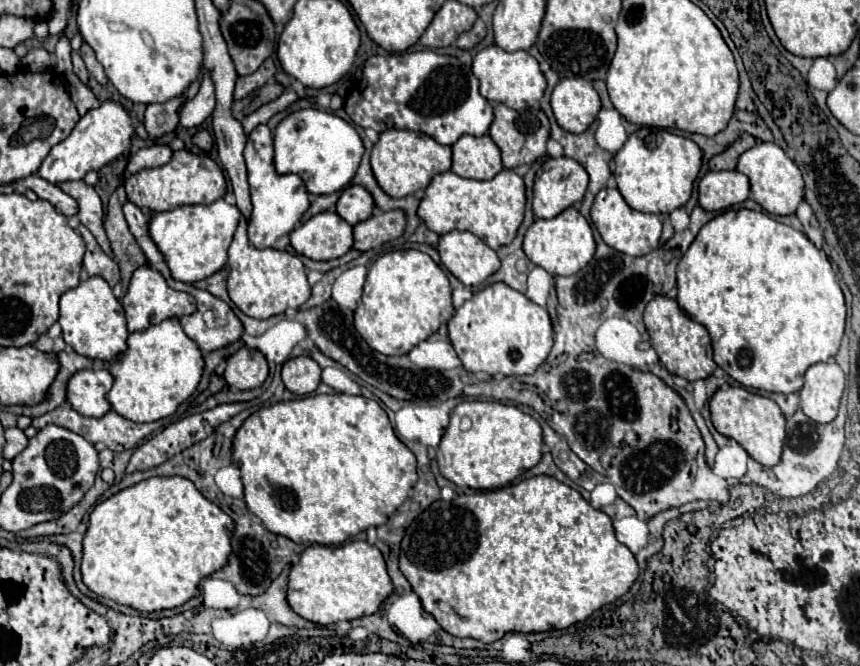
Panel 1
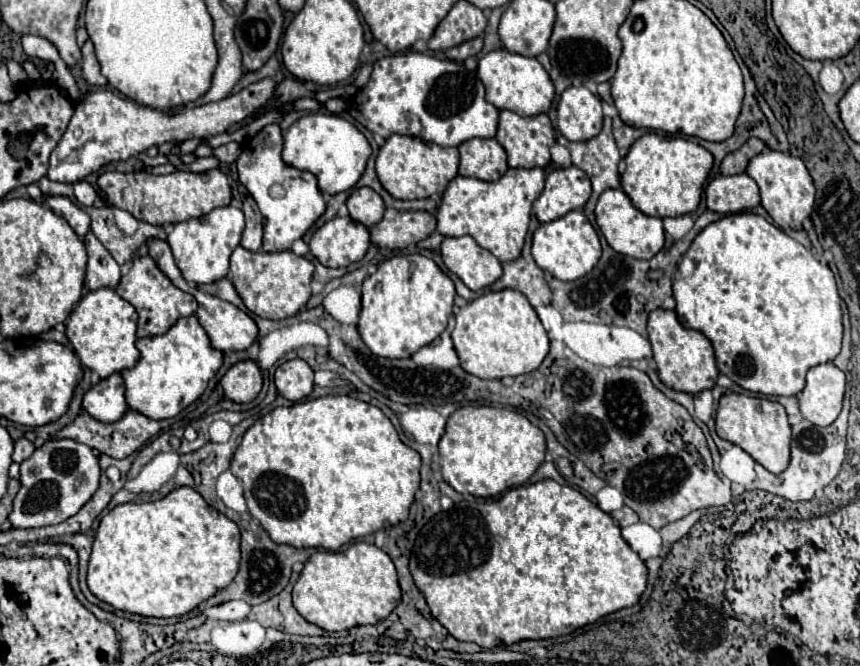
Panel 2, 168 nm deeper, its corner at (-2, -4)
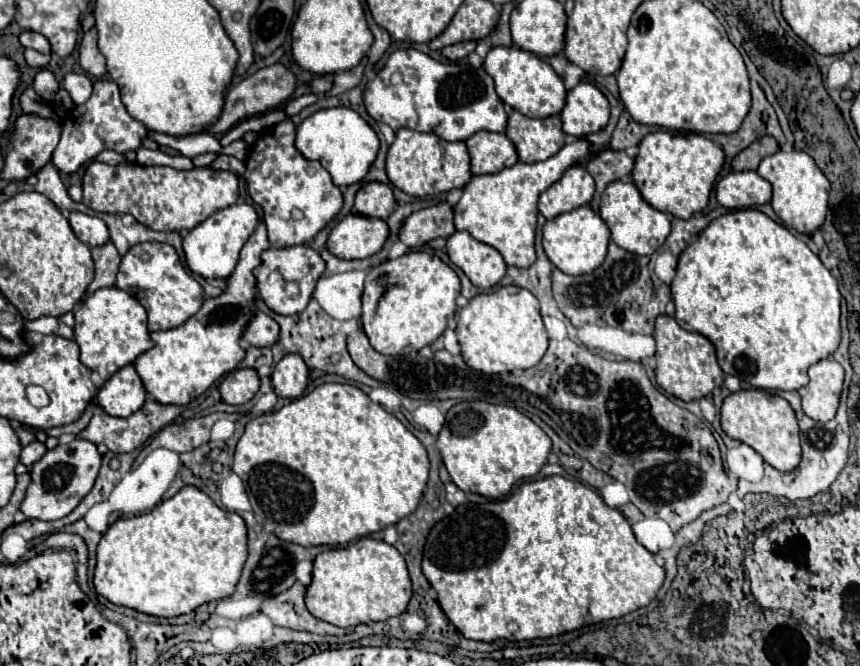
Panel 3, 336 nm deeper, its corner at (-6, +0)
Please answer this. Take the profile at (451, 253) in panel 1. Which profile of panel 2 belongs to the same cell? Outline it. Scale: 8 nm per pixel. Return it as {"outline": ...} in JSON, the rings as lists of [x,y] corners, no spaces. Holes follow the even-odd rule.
{"outline":[[[472,236],[444,238],[442,260],[446,268],[474,292],[494,284],[502,276],[500,260],[478,246]]]}

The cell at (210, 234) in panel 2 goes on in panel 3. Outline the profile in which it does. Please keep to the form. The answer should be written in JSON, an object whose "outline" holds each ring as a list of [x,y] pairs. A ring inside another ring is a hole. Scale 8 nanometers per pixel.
{"outline":[[[238,202],[224,210],[218,210],[216,214],[206,218],[202,224],[198,224],[194,230],[190,230],[184,236],[182,246],[186,252],[188,268],[202,278],[228,278],[236,268],[242,246],[252,236],[258,222],[260,222],[260,218],[258,218],[256,210],[246,202]]]}

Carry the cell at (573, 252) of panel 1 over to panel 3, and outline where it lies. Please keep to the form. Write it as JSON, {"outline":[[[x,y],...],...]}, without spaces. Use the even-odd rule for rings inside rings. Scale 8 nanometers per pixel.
{"outline":[[[580,206],[572,212],[560,214],[554,220],[548,220],[542,230],[542,246],[546,250],[546,256],[556,268],[572,276],[594,272],[606,258],[608,242],[610,230],[606,222],[600,218],[600,214],[596,214],[590,206]]]}

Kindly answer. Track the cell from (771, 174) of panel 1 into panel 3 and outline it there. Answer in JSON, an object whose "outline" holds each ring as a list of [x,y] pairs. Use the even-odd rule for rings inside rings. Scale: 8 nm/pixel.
{"outline":[[[778,150],[776,154],[766,156],[760,162],[756,172],[772,184],[774,194],[772,194],[770,204],[786,228],[810,236],[814,230],[818,230],[824,224],[826,210],[828,210],[830,182],[806,152],[798,152],[798,150],[782,152],[782,150]]]}

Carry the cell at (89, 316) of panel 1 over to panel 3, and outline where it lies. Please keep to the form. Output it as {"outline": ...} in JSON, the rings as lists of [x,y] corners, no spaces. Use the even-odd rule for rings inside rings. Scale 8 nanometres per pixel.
{"outline":[[[116,286],[96,290],[88,296],[82,306],[74,310],[74,318],[74,340],[80,346],[80,360],[90,370],[96,370],[102,380],[108,380],[114,372],[132,364],[142,352],[154,346],[146,328],[146,310],[130,294]]]}

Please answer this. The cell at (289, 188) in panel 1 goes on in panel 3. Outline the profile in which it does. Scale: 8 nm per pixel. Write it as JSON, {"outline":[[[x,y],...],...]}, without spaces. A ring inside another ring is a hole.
{"outline":[[[282,120],[276,126],[272,126],[270,130],[262,132],[258,142],[252,144],[246,162],[246,186],[248,186],[248,194],[250,198],[264,210],[264,224],[268,228],[268,240],[272,248],[288,248],[288,246],[296,246],[296,244],[304,244],[304,242],[312,242],[314,236],[340,212],[344,198],[340,188],[332,182],[330,174],[320,166],[320,162],[312,162],[306,160],[294,146],[294,138],[296,138],[296,126],[292,124],[292,120]]]}

